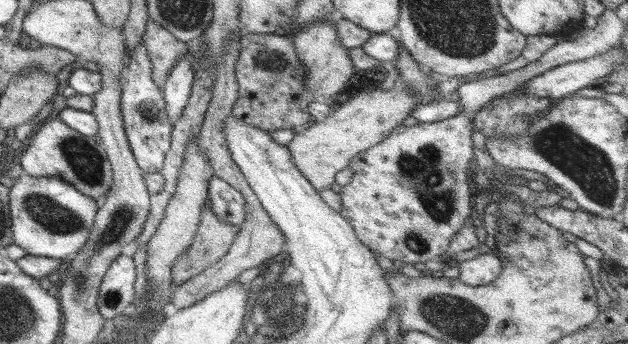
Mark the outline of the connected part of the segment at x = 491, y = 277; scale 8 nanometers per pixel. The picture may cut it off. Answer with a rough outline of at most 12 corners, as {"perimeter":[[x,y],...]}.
{"perimeter":[[489,247],[460,262],[459,280],[472,287],[491,284],[502,261]]}

